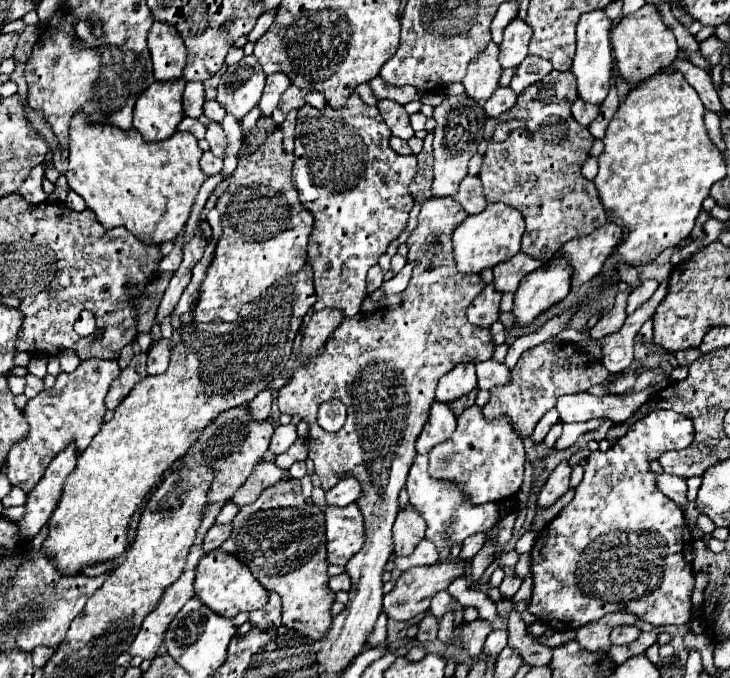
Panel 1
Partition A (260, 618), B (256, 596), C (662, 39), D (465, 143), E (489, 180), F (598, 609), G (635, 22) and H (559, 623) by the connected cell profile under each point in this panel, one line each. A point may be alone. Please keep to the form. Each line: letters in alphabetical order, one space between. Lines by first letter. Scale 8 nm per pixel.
A
B
C G
D
E
F H

